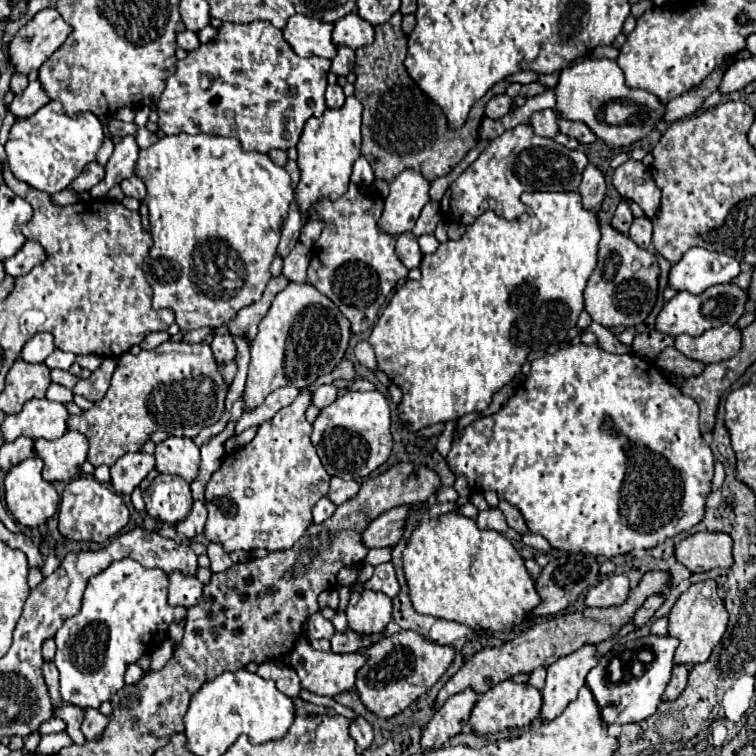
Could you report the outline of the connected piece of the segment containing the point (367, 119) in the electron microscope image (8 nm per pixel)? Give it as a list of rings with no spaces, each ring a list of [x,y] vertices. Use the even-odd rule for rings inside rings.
[[[396,12],[386,24],[374,26],[374,42],[372,44],[356,50],[356,62],[354,62],[354,68],[356,68],[354,96],[364,106],[364,114],[362,114],[362,156],[370,162],[370,166],[374,170],[374,176],[376,178],[384,178],[388,184],[402,170],[406,170],[406,168],[418,170],[428,182],[432,182],[434,178],[440,178],[440,176],[450,174],[452,168],[456,164],[460,164],[462,158],[476,146],[476,142],[478,142],[478,128],[480,128],[480,122],[484,118],[486,98],[480,100],[474,106],[472,120],[468,120],[460,130],[452,132],[448,128],[448,124],[444,122],[442,110],[406,74],[404,58],[406,58],[408,40],[406,40],[406,34],[400,30],[400,22],[402,22],[402,14]]]

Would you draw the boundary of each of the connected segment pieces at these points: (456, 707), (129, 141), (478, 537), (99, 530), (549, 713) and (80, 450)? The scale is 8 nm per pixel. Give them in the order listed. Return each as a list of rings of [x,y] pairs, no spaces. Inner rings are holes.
[[[470,688],[448,698],[446,704],[436,710],[432,720],[424,728],[420,746],[428,748],[428,750],[442,748],[442,744],[446,740],[460,734],[464,730],[464,726],[468,724],[468,718],[470,718],[470,712],[472,712],[472,706],[476,704],[476,700],[478,700],[478,694]]]
[[[132,136],[122,138],[114,146],[114,152],[112,152],[108,164],[106,164],[104,180],[90,190],[90,196],[92,198],[104,198],[112,186],[116,186],[122,180],[126,180],[128,176],[132,176],[136,158],[138,158],[138,144],[136,144],[136,140]]]
[[[458,512],[444,514],[430,522],[420,522],[404,550],[404,574],[416,612],[442,620],[454,620],[490,634],[508,632],[508,622],[526,622],[532,608],[540,604],[536,584],[524,566],[524,558],[512,546],[512,542],[500,532],[482,532],[474,520],[460,516]]]
[[[76,478],[72,480],[60,500],[58,510],[58,530],[62,536],[70,540],[86,540],[86,542],[106,542],[112,536],[116,536],[130,520],[130,512],[122,500],[120,494],[108,490],[104,484],[100,484],[94,478]]]
[[[582,646],[576,652],[558,658],[552,666],[548,666],[548,676],[546,676],[546,686],[542,688],[542,712],[540,720],[554,720],[560,716],[560,712],[578,696],[578,690],[586,684],[586,674],[598,664],[600,656],[596,652],[596,646]]]
[[[66,432],[58,440],[34,440],[34,452],[44,460],[42,476],[48,482],[72,480],[78,476],[80,466],[88,454],[88,440],[80,432]]]

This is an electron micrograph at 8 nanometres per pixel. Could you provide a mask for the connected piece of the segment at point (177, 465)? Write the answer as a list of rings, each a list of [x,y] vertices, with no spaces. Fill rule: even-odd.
[[[170,436],[168,440],[156,446],[156,470],[162,474],[178,474],[188,484],[198,478],[200,468],[200,450],[192,438],[176,438]]]

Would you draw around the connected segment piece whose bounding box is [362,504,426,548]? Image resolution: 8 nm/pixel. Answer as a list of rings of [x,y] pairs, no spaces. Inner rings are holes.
[[[414,504],[414,506],[400,506],[392,508],[384,514],[380,514],[366,530],[364,530],[364,544],[368,548],[382,548],[382,546],[394,546],[404,534],[406,518],[412,508],[426,508],[426,504]]]

